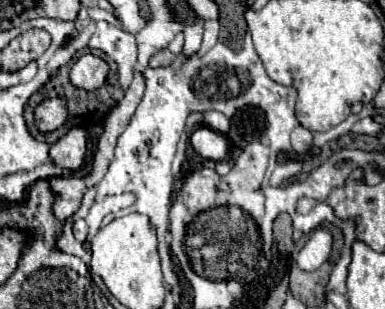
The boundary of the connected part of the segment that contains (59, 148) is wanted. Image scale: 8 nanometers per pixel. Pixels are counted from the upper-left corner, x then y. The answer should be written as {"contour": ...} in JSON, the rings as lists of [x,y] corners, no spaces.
{"contour":[[[83,127],[69,129],[55,145],[51,145],[51,159],[57,167],[63,169],[79,169],[87,151],[87,131]]]}

